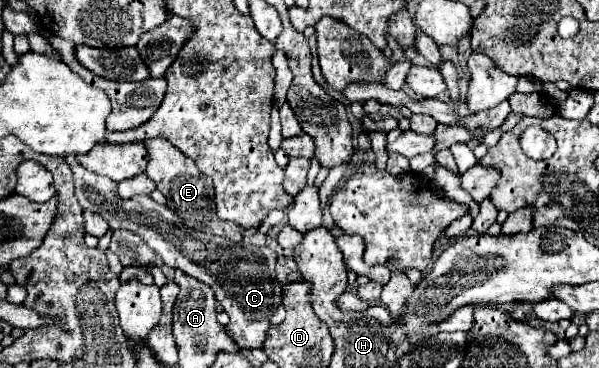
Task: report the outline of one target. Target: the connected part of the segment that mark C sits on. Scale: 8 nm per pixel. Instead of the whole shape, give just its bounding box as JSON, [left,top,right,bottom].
[66,155,282,349]

